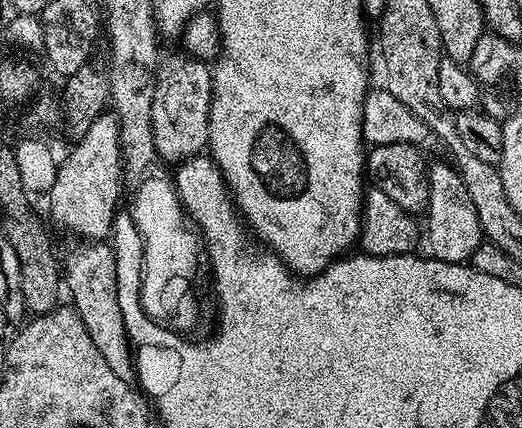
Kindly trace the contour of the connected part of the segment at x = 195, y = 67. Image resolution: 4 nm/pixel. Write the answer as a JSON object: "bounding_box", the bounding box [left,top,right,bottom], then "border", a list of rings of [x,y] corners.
{"bounding_box":[151,60,212,164],"border":[[[186,60],[175,66],[155,83],[151,101],[151,132],[155,152],[172,164],[178,164],[192,156],[204,153],[209,132],[209,108],[211,107],[212,67],[203,60]]]}

